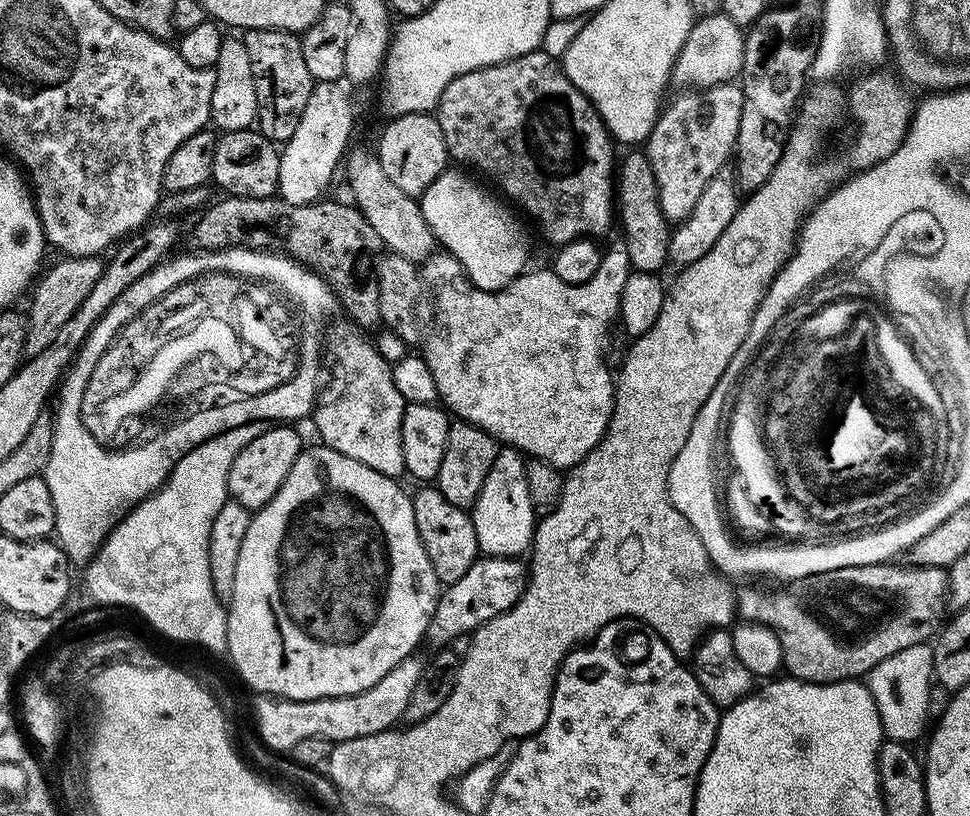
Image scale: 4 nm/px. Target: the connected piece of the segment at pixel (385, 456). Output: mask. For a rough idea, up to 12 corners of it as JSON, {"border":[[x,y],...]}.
{"border":[[344,324],[327,333],[310,420],[338,450],[403,477],[392,364]]}

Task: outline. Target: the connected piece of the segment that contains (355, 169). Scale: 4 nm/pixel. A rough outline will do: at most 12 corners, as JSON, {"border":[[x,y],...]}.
{"border":[[349,151],[351,199],[381,245],[423,262],[437,247],[420,201],[379,155]]}

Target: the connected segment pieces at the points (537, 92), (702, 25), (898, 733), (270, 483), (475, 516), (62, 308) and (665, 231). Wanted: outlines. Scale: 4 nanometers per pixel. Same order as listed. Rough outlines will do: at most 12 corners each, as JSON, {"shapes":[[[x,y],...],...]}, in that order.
{"shapes":[[[537,50],[454,78],[448,155],[551,246],[612,228],[614,137]],[[723,12],[697,19],[671,81],[697,89],[735,81],[748,53]],[[912,645],[866,677],[888,740],[929,723],[932,649]],[[268,426],[232,460],[228,494],[270,502],[302,451],[292,426]],[[499,447],[470,509],[483,555],[519,557],[538,523],[525,455]],[[100,256],[60,258],[35,281],[29,353],[46,350],[94,290]],[[647,153],[618,166],[618,212],[637,272],[667,263],[670,222]]]}

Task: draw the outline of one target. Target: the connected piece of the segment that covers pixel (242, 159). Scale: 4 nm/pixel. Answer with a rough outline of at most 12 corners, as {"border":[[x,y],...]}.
{"border":[[255,127],[220,132],[211,183],[277,195],[281,149]]}

